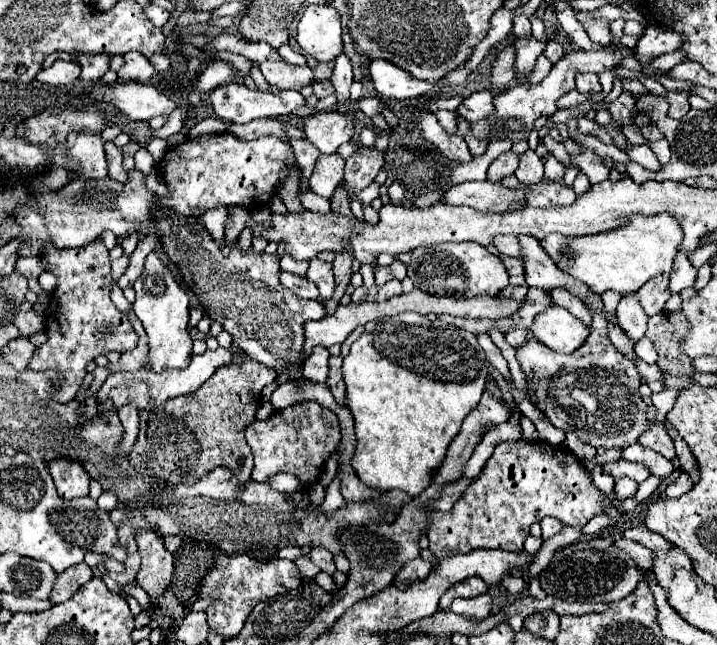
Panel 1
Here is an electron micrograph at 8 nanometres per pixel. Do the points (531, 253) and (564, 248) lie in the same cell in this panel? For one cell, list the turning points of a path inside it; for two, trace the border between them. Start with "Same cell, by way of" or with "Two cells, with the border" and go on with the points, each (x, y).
Two cells, with the border (539, 240), (541, 248), (550, 255), (552, 261), (564, 273), (573, 277), (576, 281), (586, 283), (594, 293), (601, 295)

